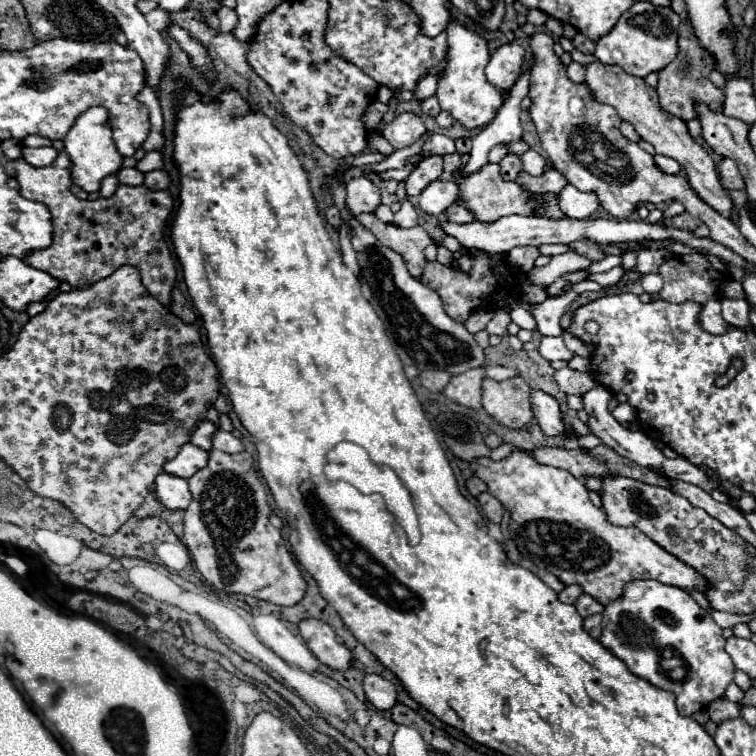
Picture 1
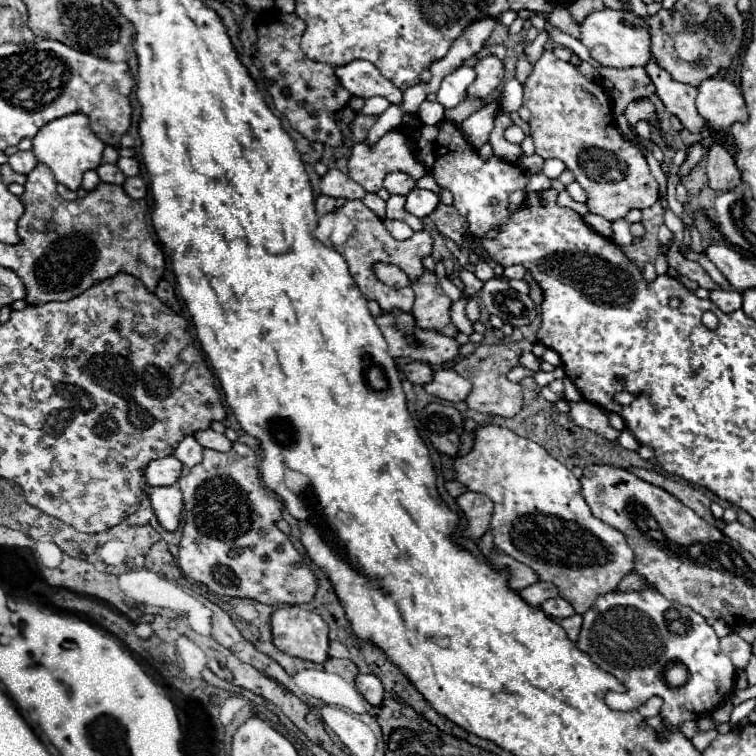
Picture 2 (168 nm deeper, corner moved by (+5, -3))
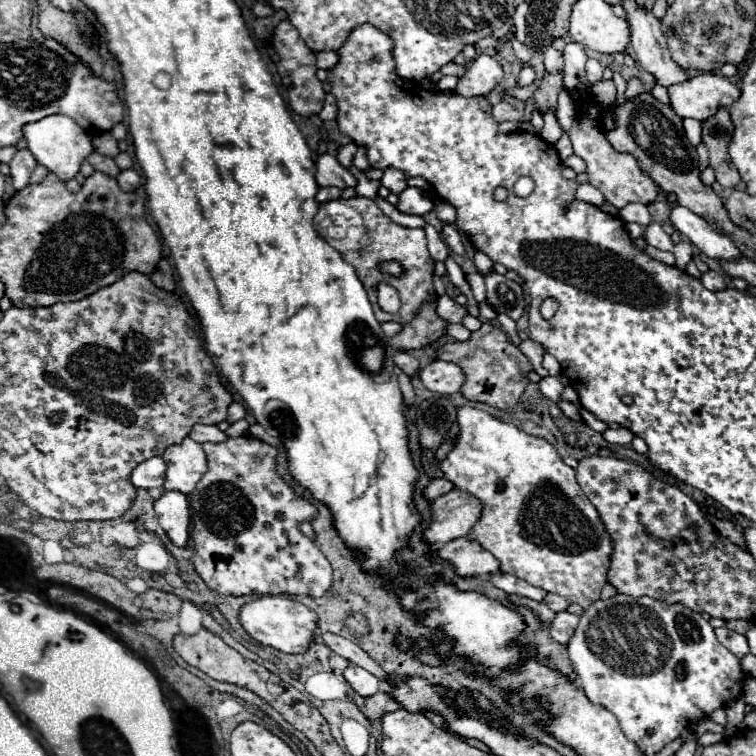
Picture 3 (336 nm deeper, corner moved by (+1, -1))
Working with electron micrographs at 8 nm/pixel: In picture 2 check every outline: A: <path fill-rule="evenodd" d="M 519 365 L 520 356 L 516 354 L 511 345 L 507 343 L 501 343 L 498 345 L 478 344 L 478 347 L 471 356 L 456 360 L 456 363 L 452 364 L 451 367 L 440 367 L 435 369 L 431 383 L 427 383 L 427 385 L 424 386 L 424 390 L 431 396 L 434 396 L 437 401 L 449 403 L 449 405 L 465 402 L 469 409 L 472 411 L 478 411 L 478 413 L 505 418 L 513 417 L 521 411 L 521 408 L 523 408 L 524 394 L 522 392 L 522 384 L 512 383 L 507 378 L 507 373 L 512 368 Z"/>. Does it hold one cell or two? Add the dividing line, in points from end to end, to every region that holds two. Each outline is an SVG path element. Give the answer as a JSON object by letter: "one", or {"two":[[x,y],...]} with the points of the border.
{"A":{"two":[[451,367],[464,376],[471,384],[471,390],[466,396],[465,401]]}}

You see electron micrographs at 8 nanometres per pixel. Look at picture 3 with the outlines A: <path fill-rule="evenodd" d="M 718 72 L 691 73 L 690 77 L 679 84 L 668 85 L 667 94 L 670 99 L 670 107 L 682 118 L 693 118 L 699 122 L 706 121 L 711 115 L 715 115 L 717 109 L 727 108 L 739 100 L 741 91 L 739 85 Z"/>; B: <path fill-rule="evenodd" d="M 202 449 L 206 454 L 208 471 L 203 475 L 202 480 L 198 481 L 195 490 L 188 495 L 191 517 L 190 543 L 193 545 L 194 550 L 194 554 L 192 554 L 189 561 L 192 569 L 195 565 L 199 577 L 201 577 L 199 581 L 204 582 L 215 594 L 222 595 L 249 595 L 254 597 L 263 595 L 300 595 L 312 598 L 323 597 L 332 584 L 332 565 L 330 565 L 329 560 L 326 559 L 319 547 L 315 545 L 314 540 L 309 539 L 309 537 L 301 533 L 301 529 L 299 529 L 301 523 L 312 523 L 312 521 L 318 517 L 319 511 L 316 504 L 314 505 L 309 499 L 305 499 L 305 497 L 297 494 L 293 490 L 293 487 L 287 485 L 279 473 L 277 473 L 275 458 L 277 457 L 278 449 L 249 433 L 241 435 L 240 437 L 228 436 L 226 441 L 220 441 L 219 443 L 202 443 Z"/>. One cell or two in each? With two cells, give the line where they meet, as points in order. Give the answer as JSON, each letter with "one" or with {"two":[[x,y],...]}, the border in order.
{"A":"one","B":"one"}

